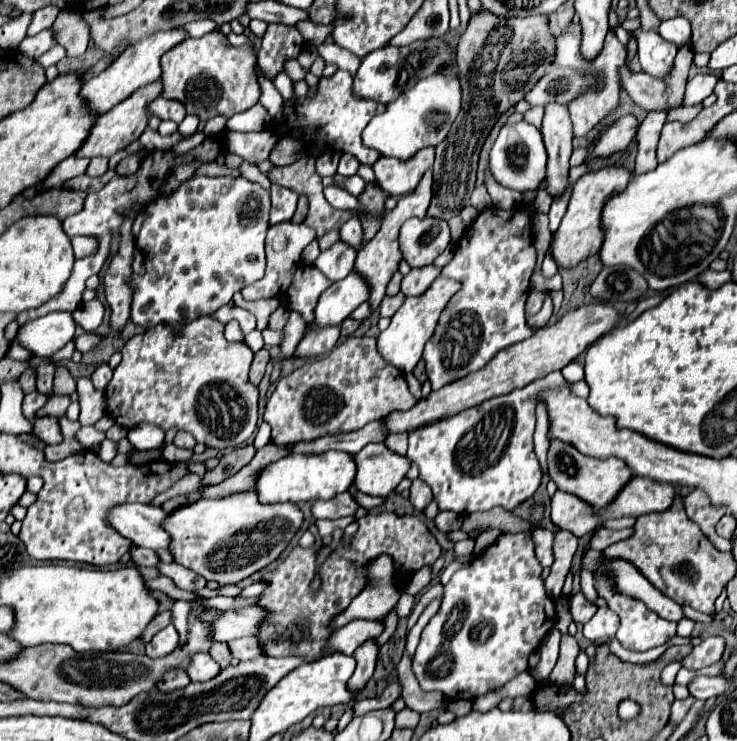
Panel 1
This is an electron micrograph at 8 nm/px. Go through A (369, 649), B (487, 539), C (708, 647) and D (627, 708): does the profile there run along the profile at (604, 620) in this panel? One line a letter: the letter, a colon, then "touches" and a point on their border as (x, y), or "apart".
A: apart
B: apart
C: apart
D: apart

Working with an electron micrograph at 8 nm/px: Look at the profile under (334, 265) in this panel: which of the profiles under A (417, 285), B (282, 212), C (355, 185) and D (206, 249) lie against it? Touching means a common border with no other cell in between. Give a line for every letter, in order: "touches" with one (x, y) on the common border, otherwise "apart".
A: apart
B: apart
C: apart
D: apart

